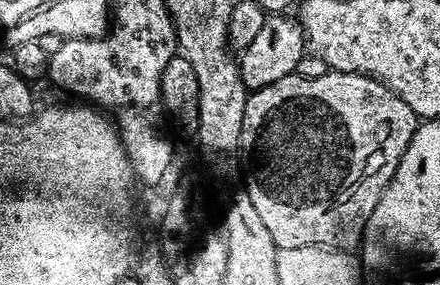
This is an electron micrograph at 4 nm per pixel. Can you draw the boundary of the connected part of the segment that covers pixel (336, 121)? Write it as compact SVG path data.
M328 70L324 78L304 78L297 74L280 78L280 82L272 82L272 86L255 88L247 95L244 106L244 122L242 123L242 147L240 160L244 165L244 187L248 198L252 198L252 206L260 214L268 234L272 234L272 242L280 248L303 248L304 246L321 246L339 250L354 250L361 245L362 235L366 232L368 218L372 218L372 210L380 202L380 194L388 186L392 174L396 174L396 166L400 166L400 158L404 150L408 150L408 142L412 142L412 134L417 130L420 117L388 86L384 86L371 76L359 72L336 72Z

